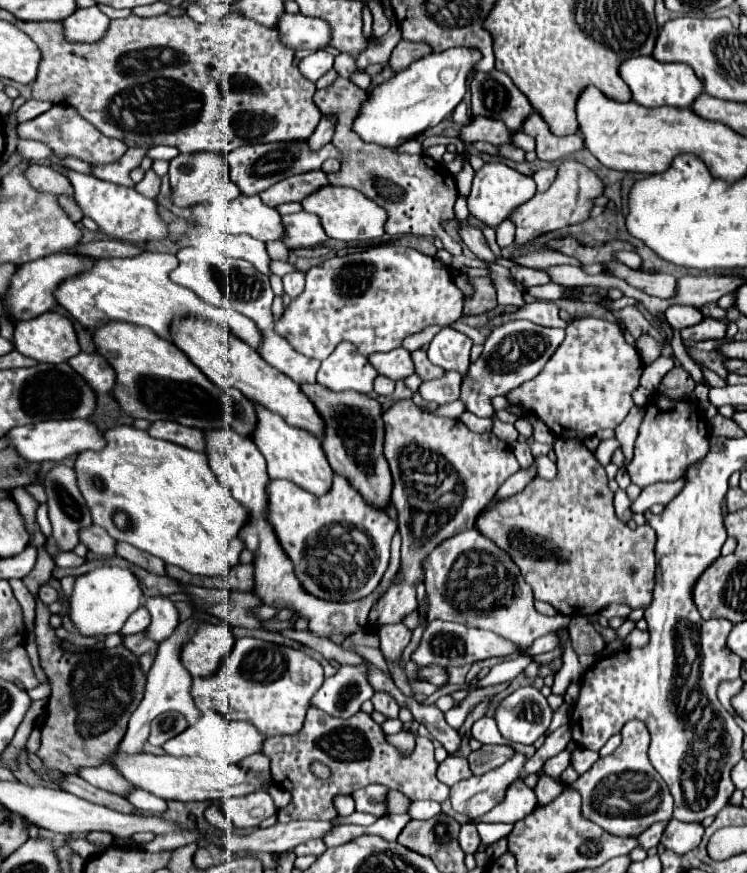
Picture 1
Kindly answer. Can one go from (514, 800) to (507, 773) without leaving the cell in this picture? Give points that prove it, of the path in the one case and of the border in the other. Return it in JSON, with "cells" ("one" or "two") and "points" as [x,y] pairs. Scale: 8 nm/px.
{"cells":"two","points":[[473,821],[483,818],[489,811],[499,806],[505,800],[507,789],[514,782],[520,780]]}

